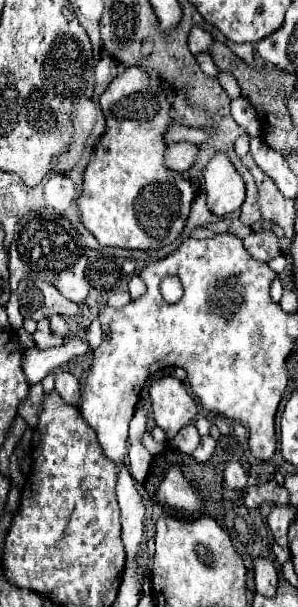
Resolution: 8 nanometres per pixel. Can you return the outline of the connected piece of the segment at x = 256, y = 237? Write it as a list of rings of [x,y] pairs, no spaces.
[[[258,230],[247,236],[243,244],[251,256],[256,256],[258,260],[264,260],[264,262],[270,262],[272,258],[282,254],[278,240],[280,238],[272,230]]]

